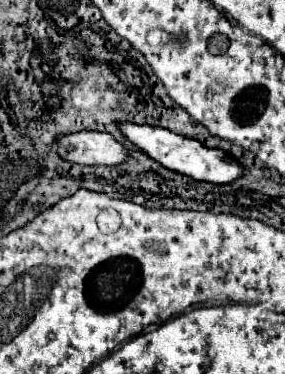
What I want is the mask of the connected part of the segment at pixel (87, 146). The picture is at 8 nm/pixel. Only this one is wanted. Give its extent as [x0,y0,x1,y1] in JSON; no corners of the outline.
[55,130,125,166]

